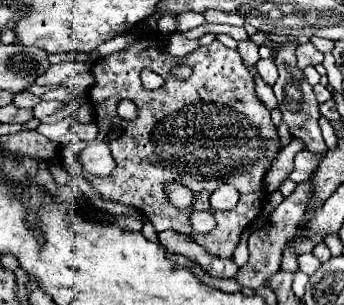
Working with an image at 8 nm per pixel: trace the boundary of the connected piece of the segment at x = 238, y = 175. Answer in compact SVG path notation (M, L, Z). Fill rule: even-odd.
M150 31L126 49L98 59L90 73L94 77L90 99L98 105L98 137L94 141L106 141L106 129L112 125L124 127L120 139L108 141L116 169L106 177L90 175L78 161L80 153L72 153L72 145L66 145L60 149L66 171L72 175L84 175L104 199L136 207L158 233L166 229L186 233L208 253L222 259L232 259L242 231L262 211L266 201L264 173L280 151L280 141L270 121L270 111L256 99L254 79L244 67L240 53L236 49L228 49L220 41L214 41L184 59L174 59L166 49L164 39L156 31ZM176 63L190 65L194 73L188 79L172 77L170 69ZM144 67L164 77L164 85L160 89L148 91L142 87L140 71ZM122 99L130 99L136 105L136 119L126 121L118 115L116 107ZM166 181L180 181L190 187L196 193L192 209L212 213L216 217L216 229L210 233L188 231L188 213L176 211L162 191ZM222 183L234 185L240 193L240 201L232 211L214 211L210 205L212 191Z

